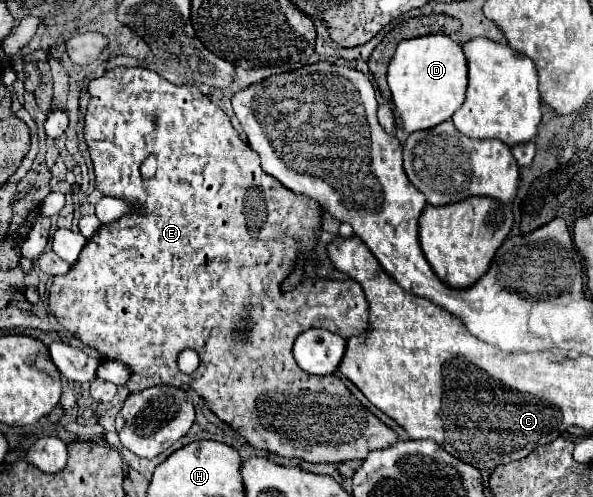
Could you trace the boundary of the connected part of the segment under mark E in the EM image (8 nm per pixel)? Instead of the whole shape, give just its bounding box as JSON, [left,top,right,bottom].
[49,68,397,464]

